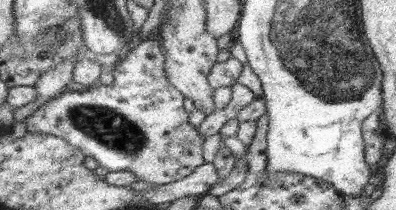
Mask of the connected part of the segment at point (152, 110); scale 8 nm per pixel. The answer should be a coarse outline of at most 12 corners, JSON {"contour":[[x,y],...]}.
{"contour":[[137,42],[112,85],[54,97],[28,131],[155,186],[205,163],[206,137]]}

